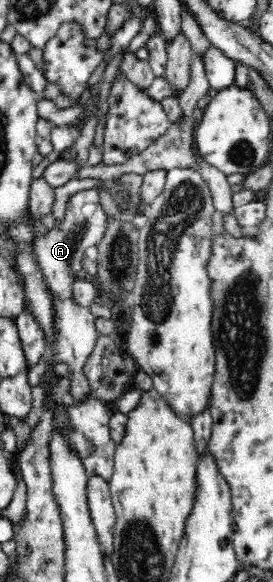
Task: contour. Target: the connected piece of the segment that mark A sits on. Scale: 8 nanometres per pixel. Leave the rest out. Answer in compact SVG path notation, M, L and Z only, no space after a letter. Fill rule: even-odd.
M83 189L73 193L65 203L65 216L59 224L53 226L49 232L33 233L33 255L38 271L41 272L45 289L50 296L52 306L52 335L48 338L45 354L39 358L34 368L28 371L28 383L33 387L43 381L47 368L58 363L67 364L71 378L71 391L75 401L91 393L88 380L84 375L84 366L98 346L100 332L96 327L96 320L89 307L85 307L73 299L74 285L83 270L83 258L92 255L95 246L103 239L109 218L99 203L97 189Z

